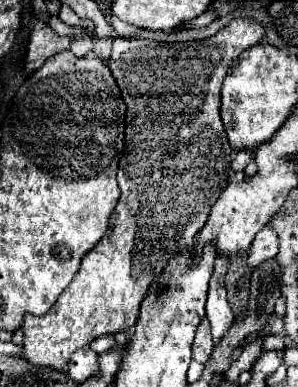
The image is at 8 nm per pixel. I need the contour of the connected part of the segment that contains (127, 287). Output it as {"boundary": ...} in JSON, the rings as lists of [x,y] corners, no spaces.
{"boundary":[[[233,19],[219,33],[203,41],[167,43],[113,37],[111,59],[107,65],[121,87],[121,97],[127,107],[125,147],[117,169],[121,197],[115,207],[115,223],[111,223],[103,239],[85,253],[77,275],[61,293],[57,303],[45,315],[25,315],[23,357],[29,363],[63,371],[71,353],[87,347],[95,337],[133,327],[139,315],[141,299],[145,299],[153,279],[161,275],[169,259],[191,247],[195,235],[207,221],[209,209],[225,189],[231,171],[233,151],[227,143],[223,123],[219,121],[219,91],[233,59],[237,59],[245,49],[257,45],[261,37],[263,27],[251,19]]]}

